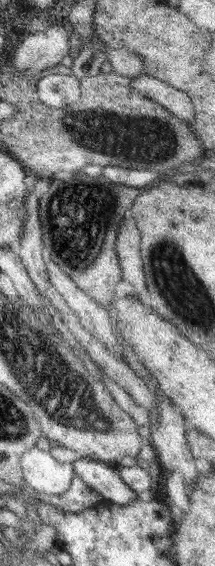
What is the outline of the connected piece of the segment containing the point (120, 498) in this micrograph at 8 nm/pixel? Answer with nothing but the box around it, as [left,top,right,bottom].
[72,456,140,505]

